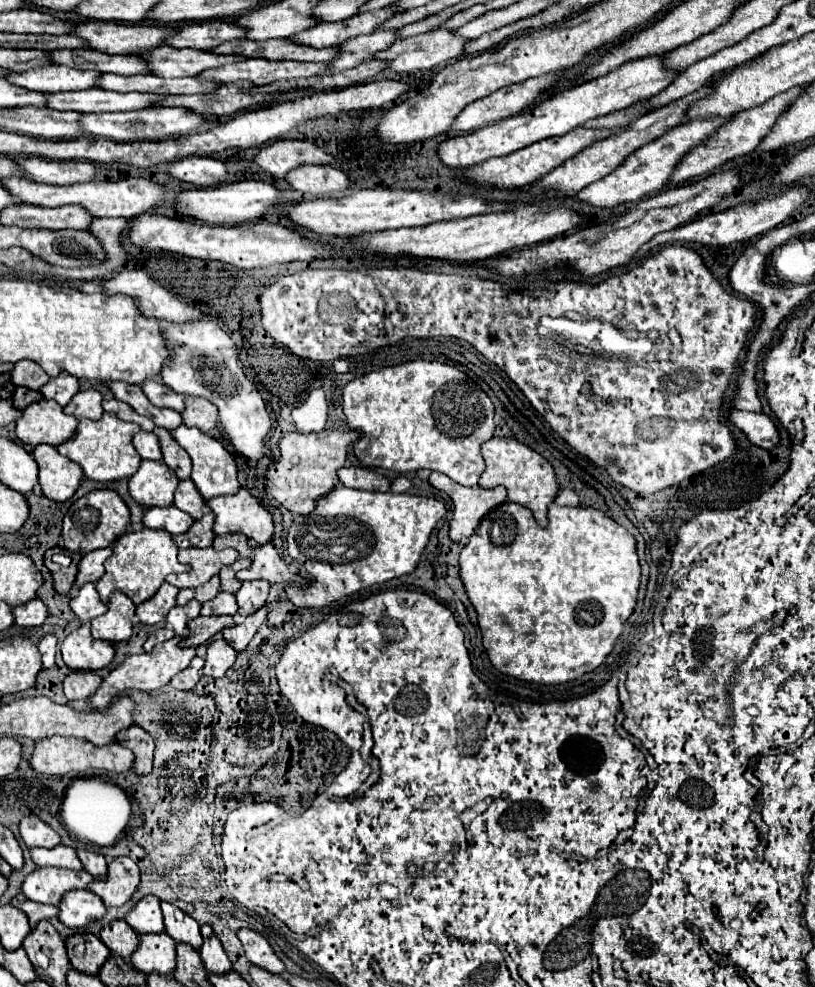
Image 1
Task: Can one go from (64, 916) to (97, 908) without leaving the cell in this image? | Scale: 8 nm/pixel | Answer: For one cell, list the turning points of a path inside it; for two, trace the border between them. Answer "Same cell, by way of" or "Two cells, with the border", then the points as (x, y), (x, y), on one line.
Same cell, by way of (72, 920)

